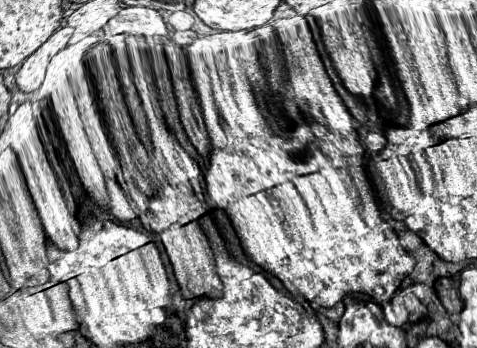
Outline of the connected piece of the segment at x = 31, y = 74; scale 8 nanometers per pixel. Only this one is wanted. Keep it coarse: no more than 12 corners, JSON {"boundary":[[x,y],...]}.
{"boundary":[[56,30],[16,72],[22,92],[40,88],[50,58],[74,30]]}

